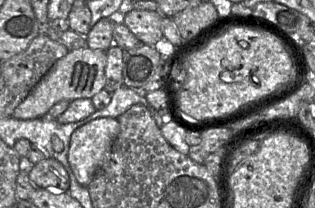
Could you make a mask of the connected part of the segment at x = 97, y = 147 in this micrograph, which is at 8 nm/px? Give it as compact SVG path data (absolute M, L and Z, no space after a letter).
M101 117L79 127L70 138L68 162L78 183L87 187L119 133L116 118Z

